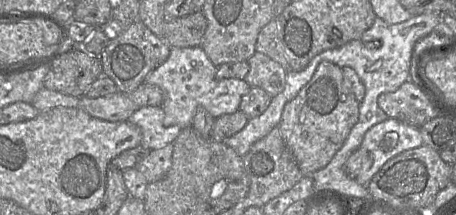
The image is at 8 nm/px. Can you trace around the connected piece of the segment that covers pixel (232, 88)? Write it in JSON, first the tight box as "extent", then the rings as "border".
{"extent":[145,46,251,129],"border":[[[199,46],[171,48],[167,60],[146,76],[145,84],[158,86],[163,91],[164,100],[161,107],[165,115],[163,120],[165,127],[178,126],[181,129],[190,127],[198,107],[203,107],[214,119],[239,110],[242,97],[251,87],[243,79],[218,78],[216,69]]]}

